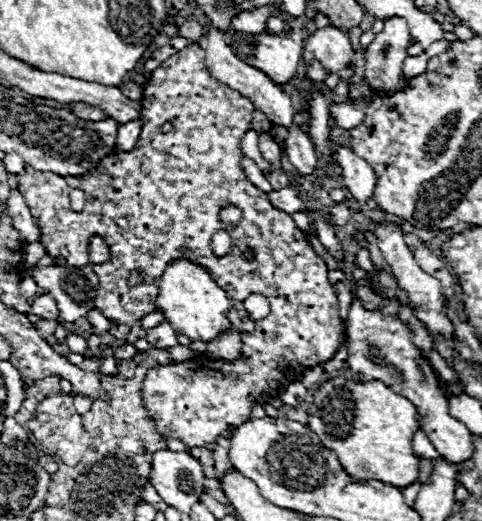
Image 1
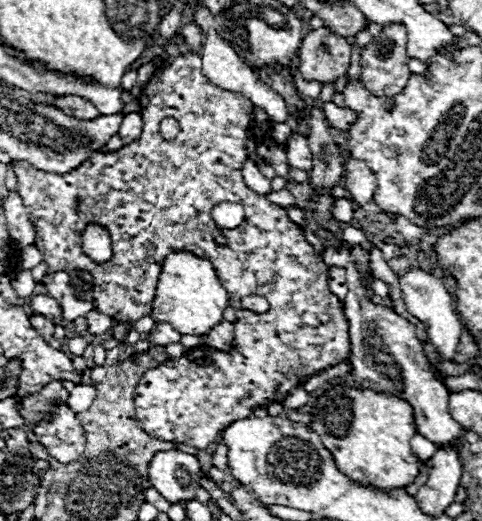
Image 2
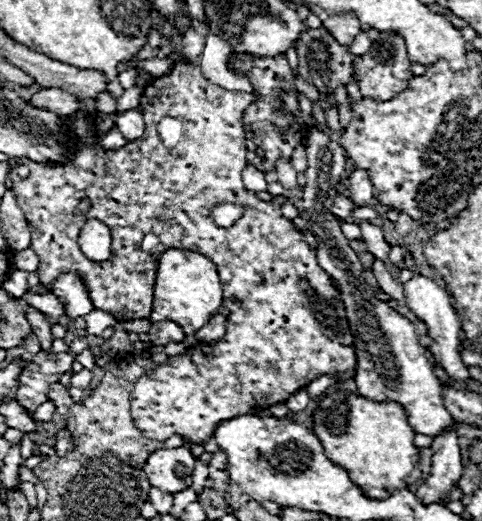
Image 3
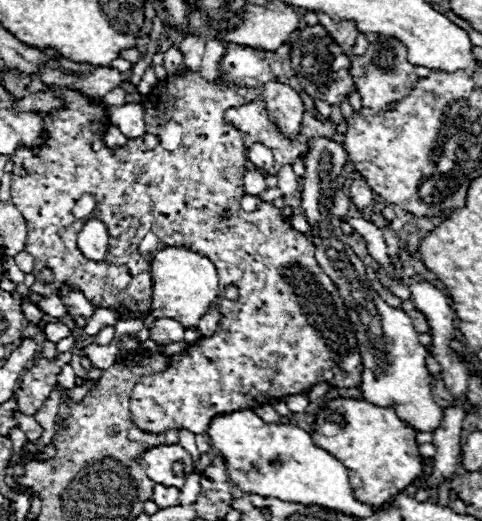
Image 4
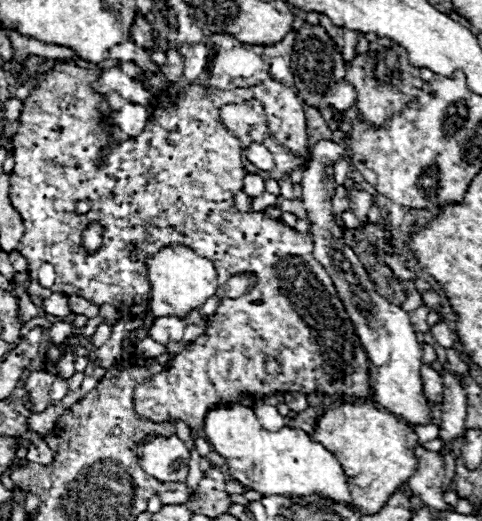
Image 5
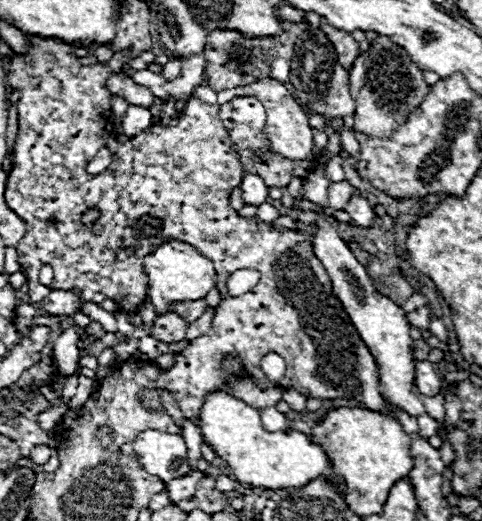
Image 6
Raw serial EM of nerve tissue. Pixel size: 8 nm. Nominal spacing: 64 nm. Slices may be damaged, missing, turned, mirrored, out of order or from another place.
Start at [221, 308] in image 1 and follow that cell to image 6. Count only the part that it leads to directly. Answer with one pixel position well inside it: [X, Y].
[176, 272]

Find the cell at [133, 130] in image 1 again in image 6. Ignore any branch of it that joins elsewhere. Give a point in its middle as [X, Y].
[136, 121]

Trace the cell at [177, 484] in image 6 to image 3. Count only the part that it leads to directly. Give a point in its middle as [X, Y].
[163, 502]

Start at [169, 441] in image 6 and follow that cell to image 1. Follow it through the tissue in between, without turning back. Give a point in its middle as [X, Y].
[178, 477]

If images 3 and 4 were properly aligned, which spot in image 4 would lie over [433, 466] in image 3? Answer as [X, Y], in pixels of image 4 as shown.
[433, 466]

